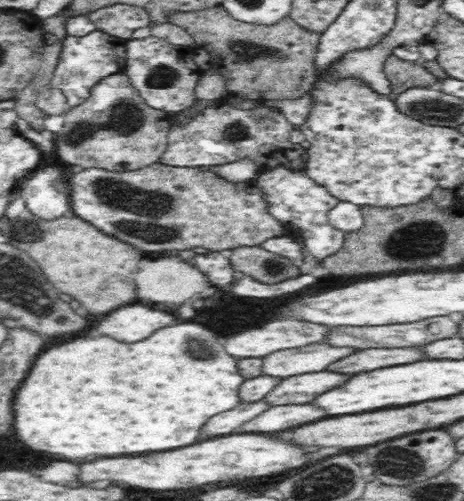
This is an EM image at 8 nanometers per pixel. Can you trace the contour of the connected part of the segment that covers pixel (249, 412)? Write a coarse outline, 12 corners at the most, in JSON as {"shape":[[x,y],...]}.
{"shape":[[238,404],[212,416],[198,432],[200,438],[232,434],[268,406]]}

